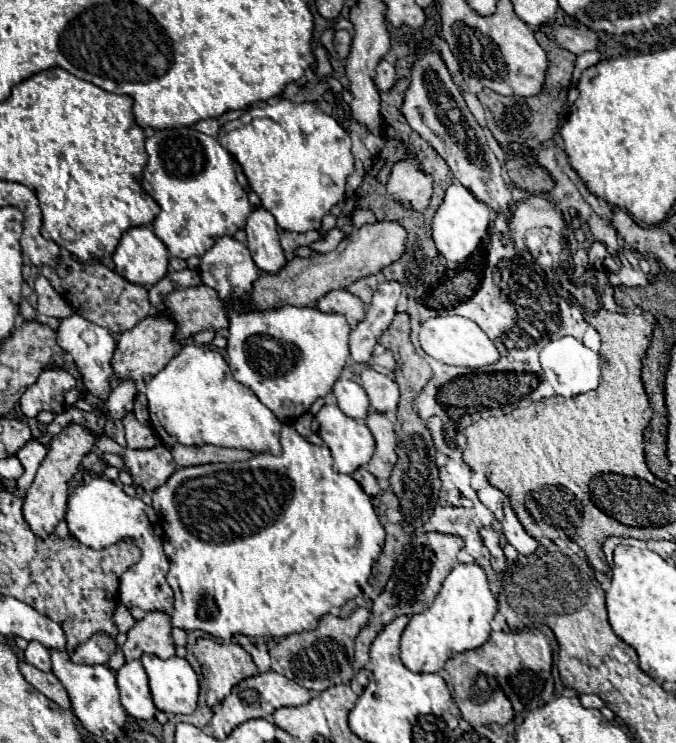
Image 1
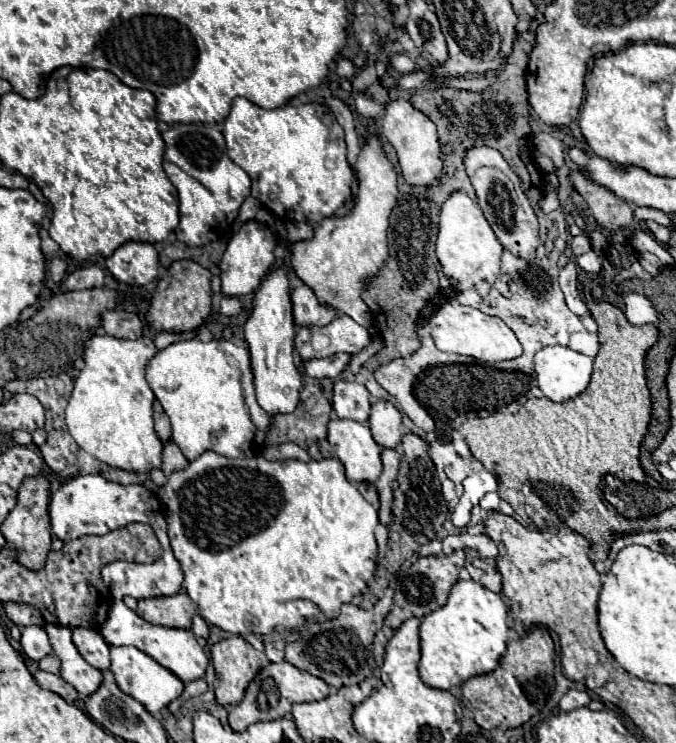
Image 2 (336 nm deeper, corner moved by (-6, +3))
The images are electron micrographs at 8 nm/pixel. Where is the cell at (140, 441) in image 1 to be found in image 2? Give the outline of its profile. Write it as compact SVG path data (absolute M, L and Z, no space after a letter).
M155 401L153 421L155 421L155 433L159 435L159 439L169 441L171 439L171 423L169 423L169 417L165 415L165 411L161 409L161 405L157 401Z

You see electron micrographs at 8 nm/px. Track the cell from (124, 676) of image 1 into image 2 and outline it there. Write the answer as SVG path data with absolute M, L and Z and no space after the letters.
M111 647L111 671L115 675L117 685L121 685L123 693L129 693L135 701L141 701L149 713L157 713L163 707L167 707L173 699L177 699L183 693L183 681L177 681L173 673L163 669L157 661L153 661L149 655L139 651L137 647Z

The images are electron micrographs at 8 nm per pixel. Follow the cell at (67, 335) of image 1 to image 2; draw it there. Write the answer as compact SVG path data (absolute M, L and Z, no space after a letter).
M93 335L85 343L85 369L75 379L65 421L77 445L107 465L139 473L149 473L161 465L163 443L153 429L155 395L145 381L145 365L155 353L157 349L149 337L131 341Z

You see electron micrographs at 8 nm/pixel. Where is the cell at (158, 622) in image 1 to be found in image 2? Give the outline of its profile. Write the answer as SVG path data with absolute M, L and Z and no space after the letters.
M177 593L173 597L155 597L139 601L137 615L151 625L169 629L191 629L191 617L197 613L197 605L189 601L189 595Z

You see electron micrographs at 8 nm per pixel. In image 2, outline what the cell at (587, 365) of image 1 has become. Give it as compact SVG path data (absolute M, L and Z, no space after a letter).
M549 345L535 353L539 389L551 401L567 401L583 393L593 373L593 359L563 345Z

